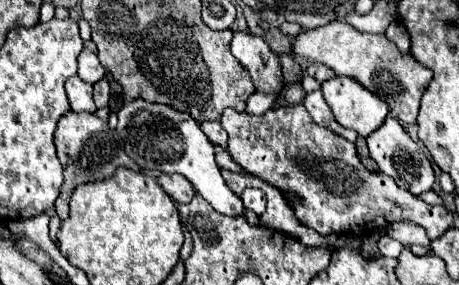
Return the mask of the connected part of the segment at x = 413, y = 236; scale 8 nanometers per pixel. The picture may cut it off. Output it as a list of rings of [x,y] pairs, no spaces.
[[[395,222],[393,226],[387,228],[389,236],[395,238],[395,240],[401,242],[405,247],[408,247],[411,244],[423,244],[429,248],[429,240],[423,232],[423,228],[420,226],[415,226],[415,222]]]

